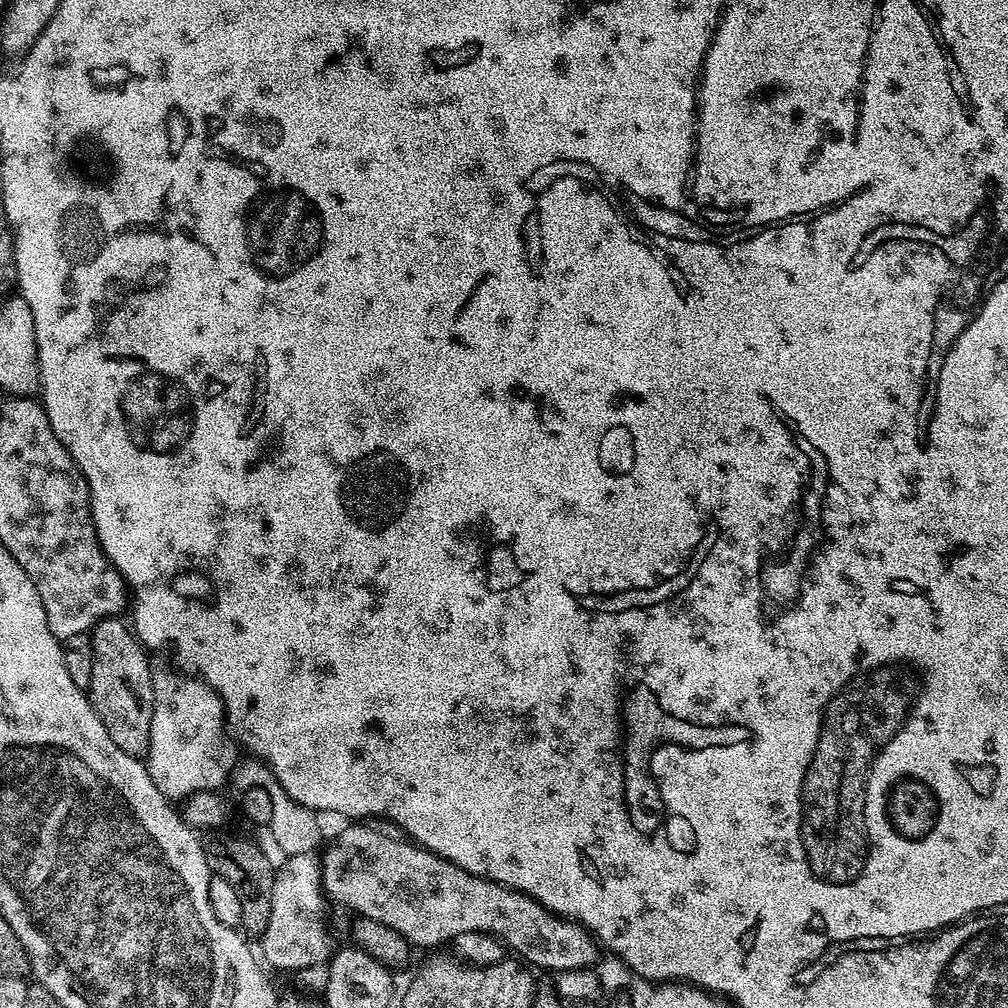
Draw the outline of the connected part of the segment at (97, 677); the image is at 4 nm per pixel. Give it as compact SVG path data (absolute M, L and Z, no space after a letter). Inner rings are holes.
M109 618L99 620L92 627L92 650L94 666L90 674L90 686L86 690L92 709L102 718L102 726L106 726L106 734L110 734L114 746L118 750L126 750L126 754L137 758L147 757L150 746L150 718L154 706L152 693L153 665L148 665L149 653L143 644L136 639L123 619Z

